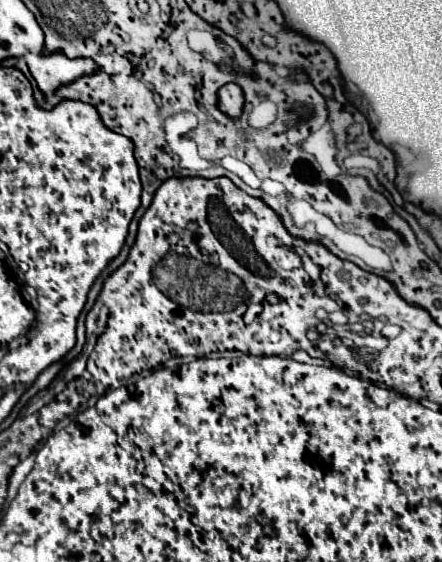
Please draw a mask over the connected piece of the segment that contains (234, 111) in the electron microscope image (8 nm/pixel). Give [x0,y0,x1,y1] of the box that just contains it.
[220,85,244,117]

